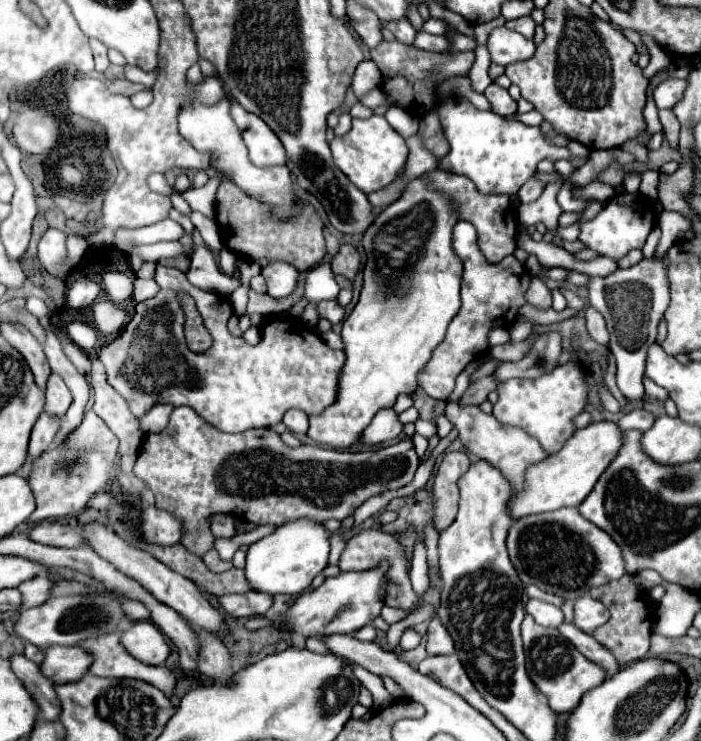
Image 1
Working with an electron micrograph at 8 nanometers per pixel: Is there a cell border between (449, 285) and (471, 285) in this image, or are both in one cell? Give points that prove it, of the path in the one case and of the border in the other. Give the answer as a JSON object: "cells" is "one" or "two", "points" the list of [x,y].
{"cells":"two","points":[[443,340],[452,318],[456,316],[461,306],[460,290],[463,262],[462,259],[459,259],[453,247],[453,231]]}

